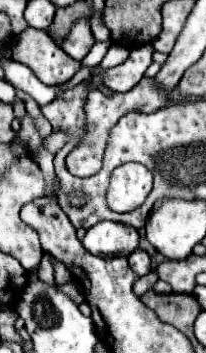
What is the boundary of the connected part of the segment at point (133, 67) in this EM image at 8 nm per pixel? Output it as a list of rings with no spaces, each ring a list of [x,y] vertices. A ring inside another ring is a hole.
[[[152,44],[138,46],[130,52],[130,58],[114,68],[104,70],[102,82],[114,92],[128,92],[134,84],[138,84],[146,72],[146,68],[152,64],[154,48]]]

